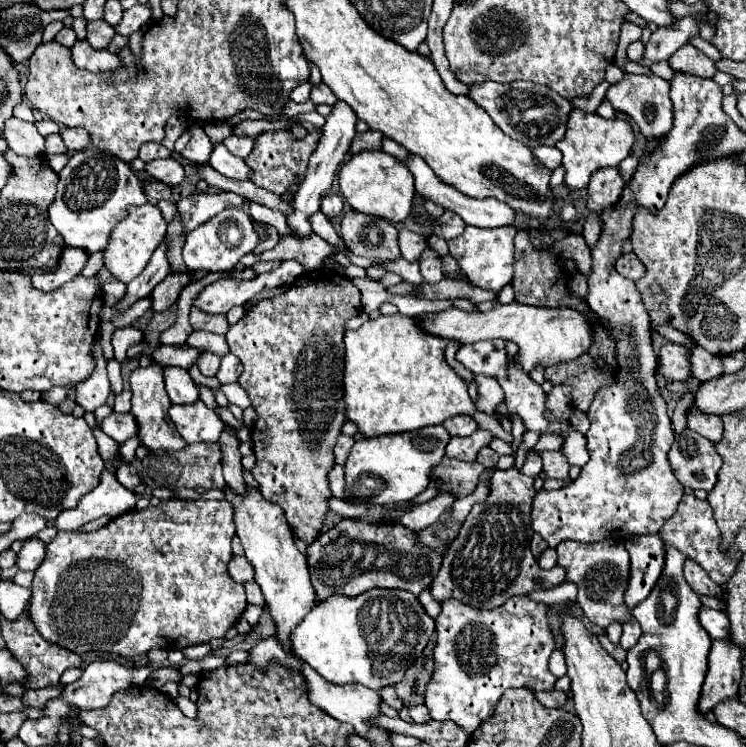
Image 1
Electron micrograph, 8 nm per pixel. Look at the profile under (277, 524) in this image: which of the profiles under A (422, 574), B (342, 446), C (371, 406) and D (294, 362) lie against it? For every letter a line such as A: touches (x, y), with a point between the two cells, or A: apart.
A: touches (311, 580)
B: apart
C: apart
D: touches (277, 505)

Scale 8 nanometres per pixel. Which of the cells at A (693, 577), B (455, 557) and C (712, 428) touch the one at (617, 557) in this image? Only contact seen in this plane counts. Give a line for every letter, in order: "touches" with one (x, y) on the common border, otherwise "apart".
A: apart
B: touches (565, 570)
C: apart

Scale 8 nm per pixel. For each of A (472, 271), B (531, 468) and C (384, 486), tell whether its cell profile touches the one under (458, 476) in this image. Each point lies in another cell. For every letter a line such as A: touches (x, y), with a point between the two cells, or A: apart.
A: apart
B: apart
C: touches (434, 468)

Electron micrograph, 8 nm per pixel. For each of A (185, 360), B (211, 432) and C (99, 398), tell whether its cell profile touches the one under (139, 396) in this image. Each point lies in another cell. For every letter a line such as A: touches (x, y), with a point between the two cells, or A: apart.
A: touches (158, 363)
B: touches (174, 425)
C: apart

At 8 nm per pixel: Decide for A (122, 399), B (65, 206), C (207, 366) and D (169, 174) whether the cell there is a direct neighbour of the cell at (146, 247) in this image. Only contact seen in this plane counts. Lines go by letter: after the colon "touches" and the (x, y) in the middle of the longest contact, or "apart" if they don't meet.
A: apart
B: touches (122, 221)
C: apart
D: apart

